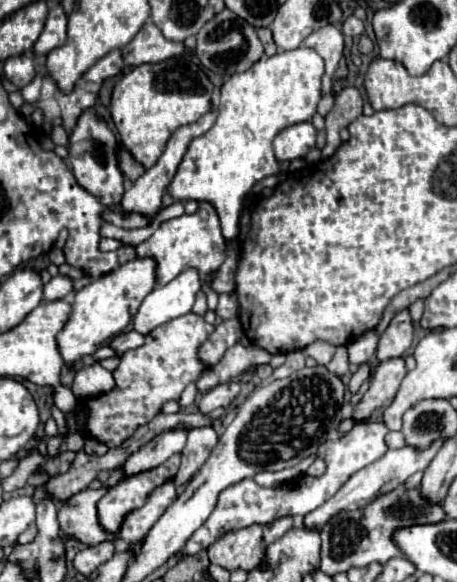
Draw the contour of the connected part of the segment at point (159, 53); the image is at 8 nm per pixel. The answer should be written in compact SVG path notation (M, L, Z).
M146 21L136 37L126 47L122 47L122 59L128 67L136 67L142 63L158 63L184 51L186 49L182 43L164 39L160 29L152 21Z

